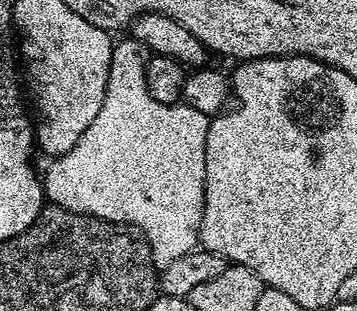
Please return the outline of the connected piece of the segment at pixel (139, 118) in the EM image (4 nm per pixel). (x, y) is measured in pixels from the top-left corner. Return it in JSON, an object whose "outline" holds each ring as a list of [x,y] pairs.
{"outline":[[[126,38],[111,49],[109,86],[97,118],[81,134],[77,146],[63,156],[54,157],[42,177],[46,199],[56,208],[96,216],[110,224],[131,224],[143,233],[151,247],[151,259],[162,270],[185,254],[196,251],[199,227],[203,225],[203,187],[205,186],[205,138],[209,117],[185,103],[157,102],[145,86],[149,53],[141,42]]]}

